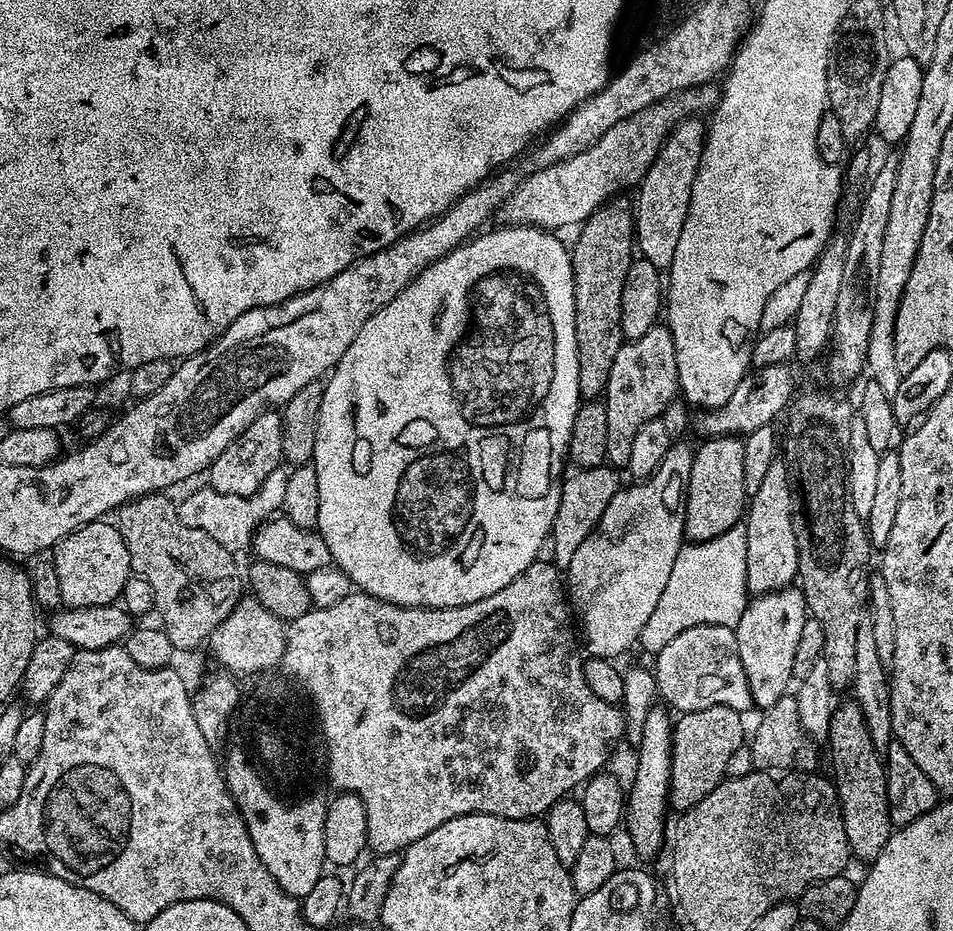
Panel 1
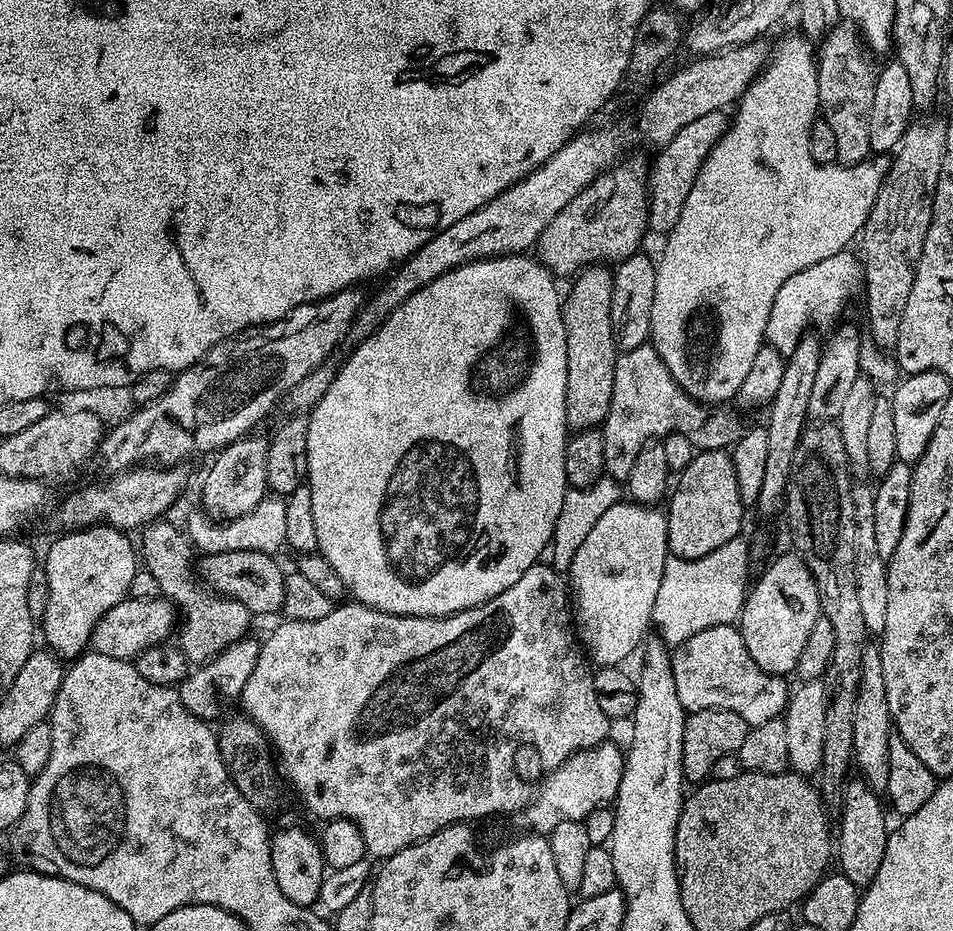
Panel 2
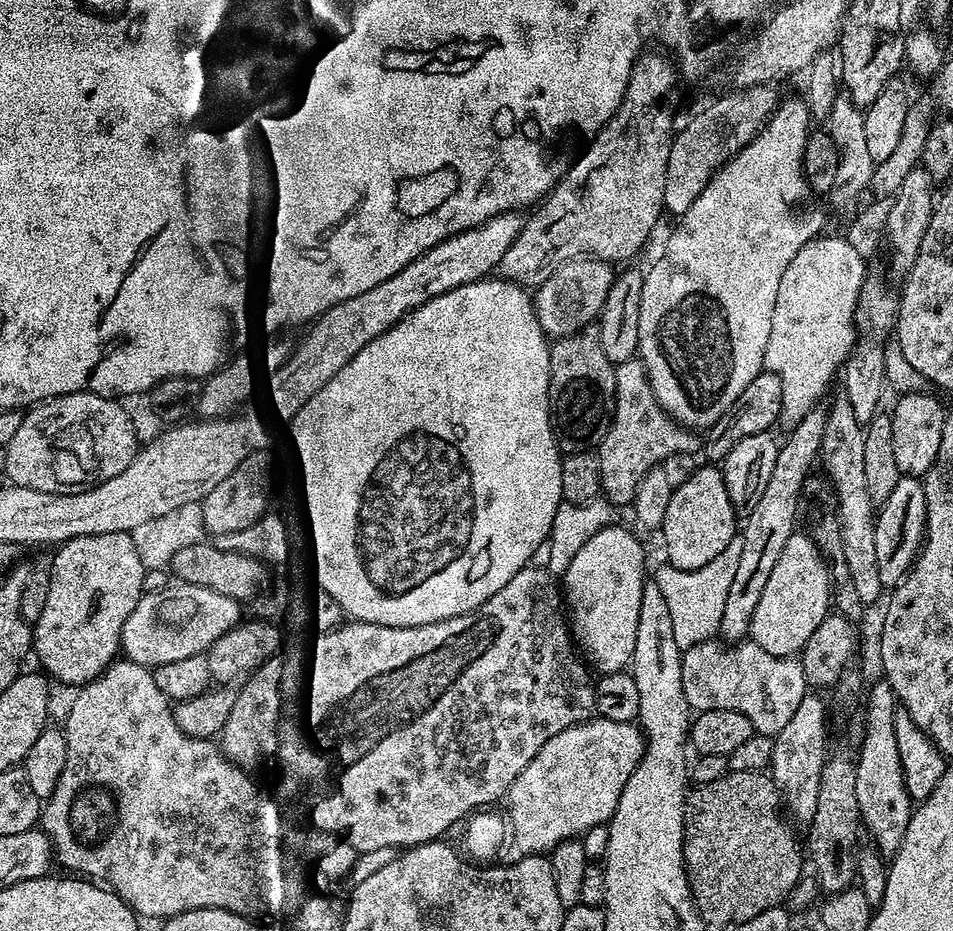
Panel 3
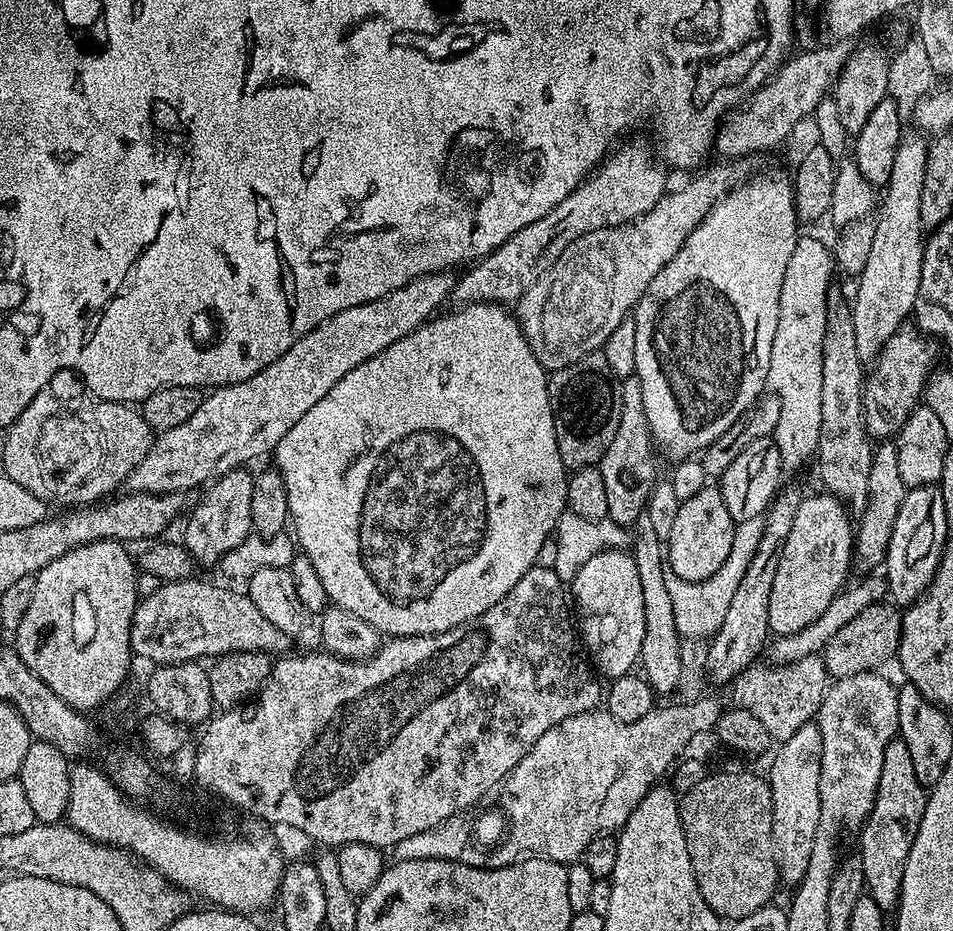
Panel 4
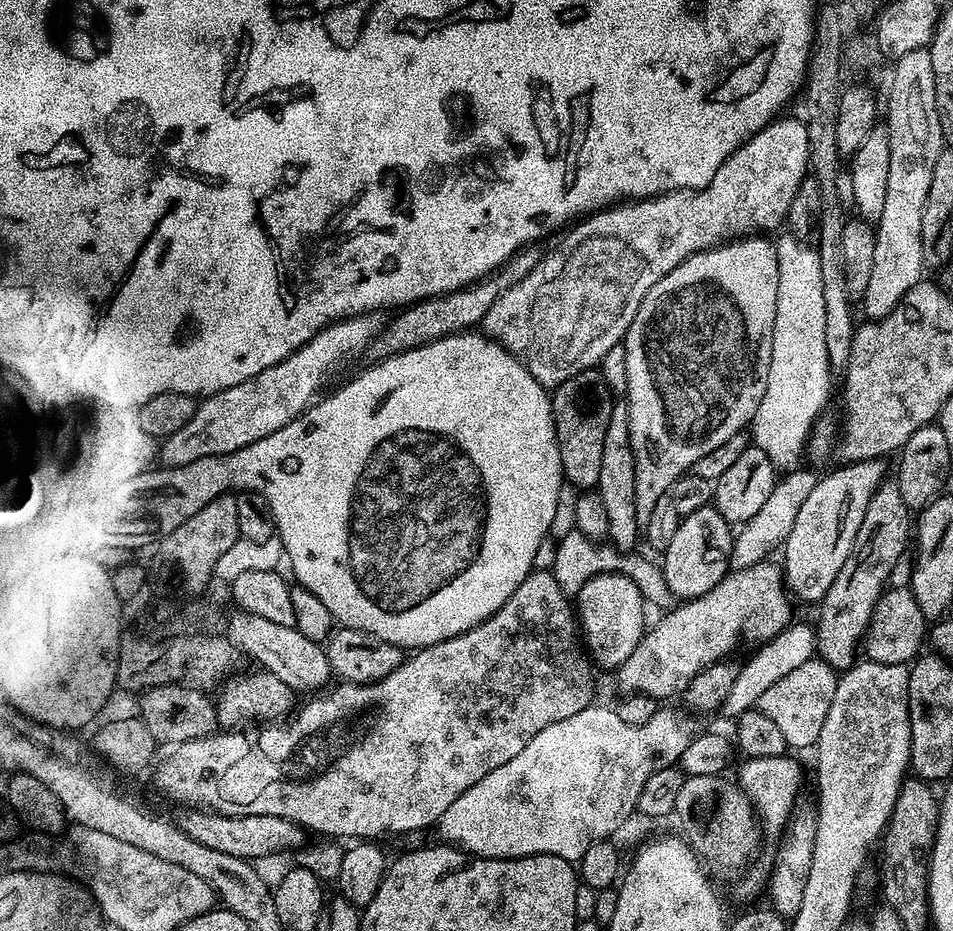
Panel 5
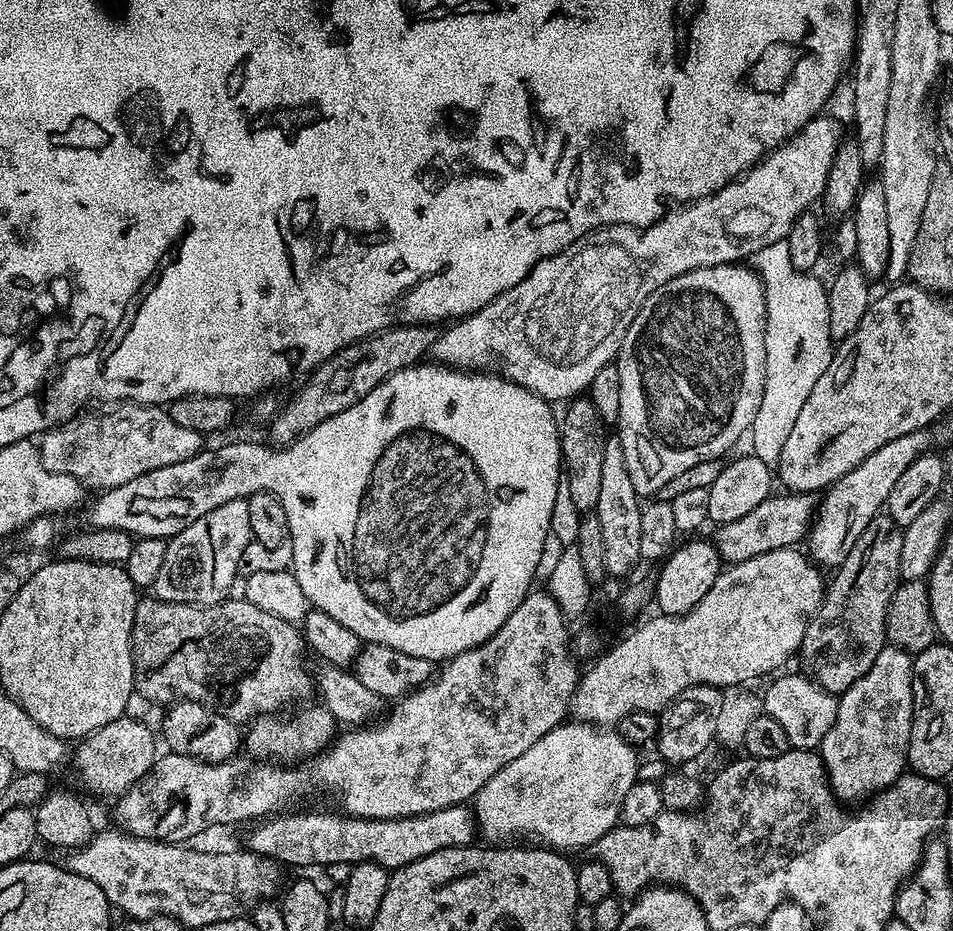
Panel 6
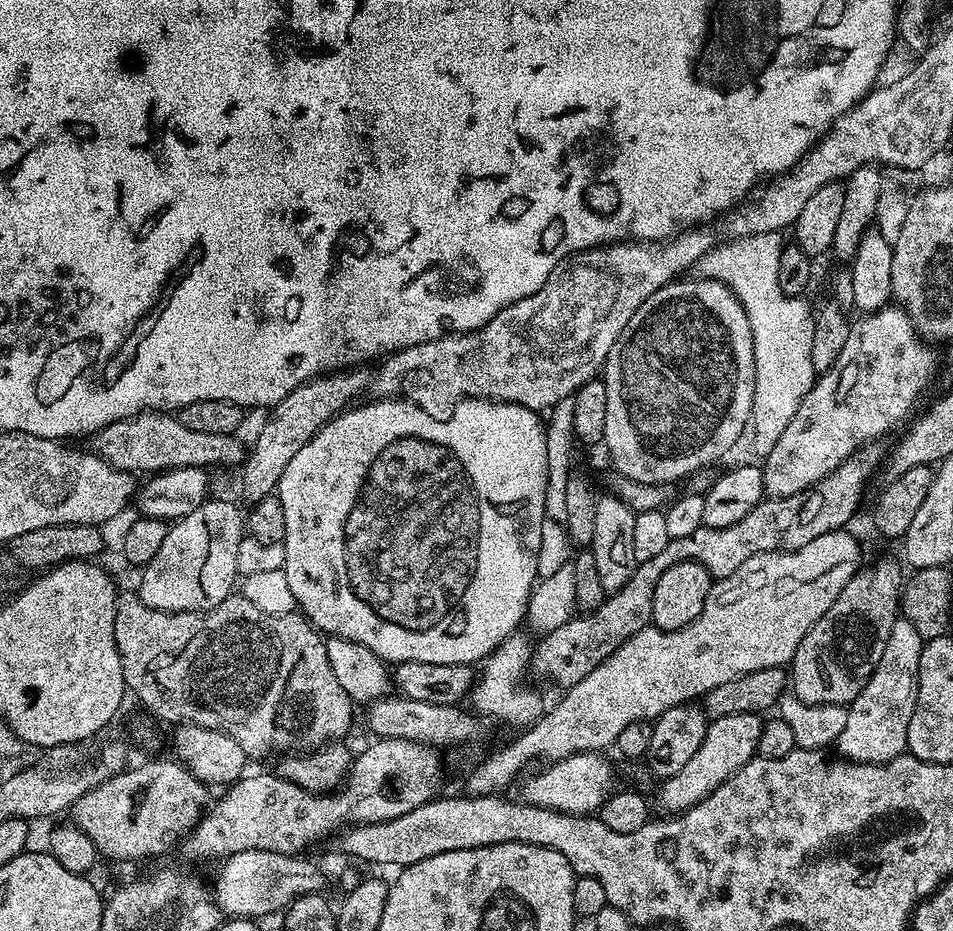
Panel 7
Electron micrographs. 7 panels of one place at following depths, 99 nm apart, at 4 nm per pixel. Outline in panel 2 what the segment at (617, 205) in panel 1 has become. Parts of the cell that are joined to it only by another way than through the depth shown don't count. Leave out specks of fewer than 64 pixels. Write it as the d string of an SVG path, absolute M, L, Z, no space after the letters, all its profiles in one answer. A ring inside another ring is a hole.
M594 264L580 269L571 281L572 289L563 297L564 329L566 330L566 422L573 433L585 432L587 428L599 429L610 410L610 398L614 394L614 366L618 349L614 342L610 322L610 298L612 297L611 267Z

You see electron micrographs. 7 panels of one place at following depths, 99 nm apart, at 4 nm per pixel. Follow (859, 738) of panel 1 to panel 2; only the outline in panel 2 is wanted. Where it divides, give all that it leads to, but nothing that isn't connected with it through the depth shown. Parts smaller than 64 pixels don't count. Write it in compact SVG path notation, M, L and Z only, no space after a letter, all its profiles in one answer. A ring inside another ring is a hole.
M860 778L849 779L842 789L844 805L840 808L840 832L838 828L838 872L839 875L850 878L850 882L854 882L861 890L874 882L874 874L878 874L878 866L882 866L882 854L886 854L890 831L890 823L884 817L885 805L882 800L880 805L876 796L879 795Z

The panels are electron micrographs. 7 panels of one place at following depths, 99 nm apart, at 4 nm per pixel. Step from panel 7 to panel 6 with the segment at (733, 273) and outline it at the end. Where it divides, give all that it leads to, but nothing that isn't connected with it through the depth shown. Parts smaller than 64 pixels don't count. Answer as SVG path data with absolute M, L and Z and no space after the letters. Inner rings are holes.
M787 240L774 242L774 246L762 246L762 250L751 257L750 264L764 284L766 298L766 378L764 397L750 429L750 452L769 466L776 466L802 405L810 398L810 390L814 390L818 378L822 378L832 361L834 341L830 334L828 289L816 274L800 272L794 262L790 262Z

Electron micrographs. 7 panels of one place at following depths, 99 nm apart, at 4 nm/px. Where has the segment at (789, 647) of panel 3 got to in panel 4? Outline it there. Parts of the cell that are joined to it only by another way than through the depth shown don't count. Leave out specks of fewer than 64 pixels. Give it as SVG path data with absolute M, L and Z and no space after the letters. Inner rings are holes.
M805 495L801 499L794 514L794 526L790 526L790 538L786 538L786 546L782 546L768 607L768 631L776 636L796 634L810 626L845 587L848 567L853 567L853 517L839 497L823 495Z

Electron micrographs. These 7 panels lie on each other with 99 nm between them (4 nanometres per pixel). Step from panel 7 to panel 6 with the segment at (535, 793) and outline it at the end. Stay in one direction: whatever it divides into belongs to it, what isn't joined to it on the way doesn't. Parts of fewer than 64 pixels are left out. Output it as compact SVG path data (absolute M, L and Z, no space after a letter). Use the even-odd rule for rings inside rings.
M583 722L559 724L554 730L550 730L542 738L538 738L538 742L534 742L534 746L530 746L530 750L526 750L526 754L522 754L519 758L514 758L514 762L502 766L502 770L498 770L498 774L494 774L494 778L490 778L490 782L486 782L486 786L482 786L482 790L476 792L474 797L474 815L479 835L481 837L485 836L488 839L485 841L492 846L499 845L501 842L519 841L516 840L519 836L533 836L536 839L533 841L537 845L553 850L568 850L564 848L591 849L598 842L598 838L602 838L609 830L620 824L622 802L625 800L630 786L634 786L637 781L636 768L638 757L636 758L636 752L637 749L633 745L627 744L619 732L615 730L605 730L603 727Z

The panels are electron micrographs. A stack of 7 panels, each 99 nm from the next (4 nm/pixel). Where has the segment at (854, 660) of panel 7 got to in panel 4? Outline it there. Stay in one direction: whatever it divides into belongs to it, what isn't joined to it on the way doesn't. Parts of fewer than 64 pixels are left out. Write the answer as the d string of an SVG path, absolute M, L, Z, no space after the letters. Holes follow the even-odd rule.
M877 443L872 449L865 510L859 513L858 525L854 530L854 564L857 569L861 568L861 573L871 573L883 565L884 558L888 555L890 536L894 534L894 522L898 518L898 510L902 510L905 491L902 473L898 467L898 450L895 443Z

